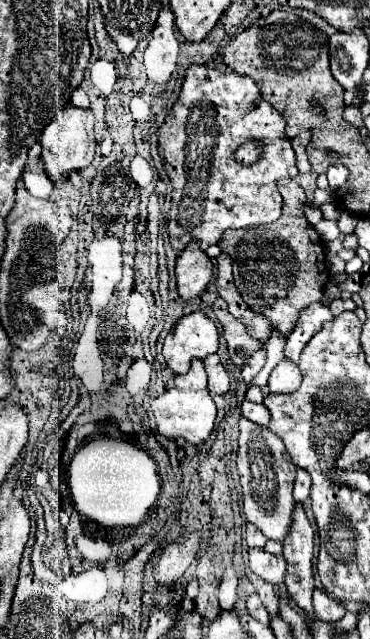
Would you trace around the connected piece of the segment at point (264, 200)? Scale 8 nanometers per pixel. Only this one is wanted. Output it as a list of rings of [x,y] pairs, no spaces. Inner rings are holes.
[[[189,66],[187,74],[185,74],[185,82],[183,82],[183,90],[181,90],[181,96],[177,100],[177,104],[173,106],[173,112],[171,116],[165,120],[165,124],[161,126],[159,130],[159,136],[163,134],[163,138],[159,138],[159,154],[163,158],[163,164],[165,164],[165,172],[173,184],[173,204],[171,204],[171,214],[169,214],[169,238],[171,238],[171,246],[181,252],[191,240],[199,240],[201,242],[201,248],[207,250],[211,244],[217,244],[223,236],[225,230],[229,228],[249,228],[249,226],[259,226],[259,224],[271,224],[275,222],[279,216],[281,216],[281,194],[279,194],[279,188],[277,188],[277,182],[281,178],[295,178],[297,176],[297,166],[295,166],[295,152],[291,148],[291,142],[283,136],[283,128],[285,128],[285,122],[283,118],[277,114],[275,110],[268,102],[263,102],[261,96],[259,96],[259,88],[255,86],[255,82],[247,76],[241,76],[241,74],[235,74],[235,72],[219,72],[219,70],[213,70],[213,68],[207,68],[207,66]],[[248,138],[261,138],[265,142],[265,150],[263,150],[263,156],[251,164],[251,166],[241,166],[233,160],[233,146],[239,146],[243,144]]]

